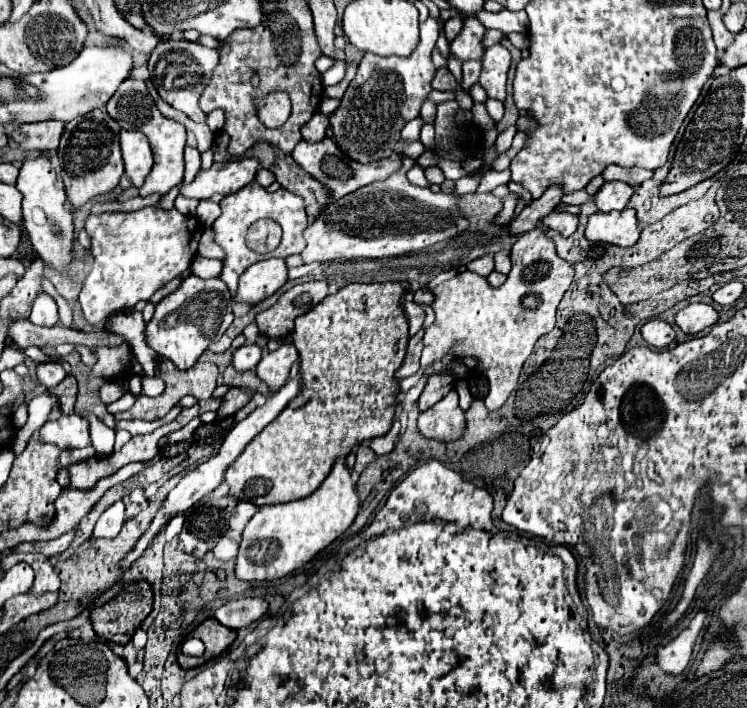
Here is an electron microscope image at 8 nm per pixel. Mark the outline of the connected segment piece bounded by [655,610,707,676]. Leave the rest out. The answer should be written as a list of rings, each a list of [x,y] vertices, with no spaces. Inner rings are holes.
[[[705,610],[698,612],[691,620],[691,632],[681,632],[675,640],[671,640],[655,654],[655,664],[659,664],[659,668],[665,674],[681,676],[681,672],[687,668],[687,664],[691,662],[691,652],[695,648],[697,636],[703,630],[706,618]]]

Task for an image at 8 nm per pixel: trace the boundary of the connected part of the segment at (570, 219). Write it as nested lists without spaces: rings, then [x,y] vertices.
[[[551,212],[541,222],[551,230],[559,232],[561,236],[571,236],[577,230],[577,216],[567,212]]]

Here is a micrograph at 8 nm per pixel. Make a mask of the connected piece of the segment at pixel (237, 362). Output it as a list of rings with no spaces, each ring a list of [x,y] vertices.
[[[245,344],[241,346],[235,354],[233,354],[233,366],[237,370],[249,370],[249,368],[255,368],[257,362],[261,360],[263,356],[263,348],[257,346],[257,344]]]

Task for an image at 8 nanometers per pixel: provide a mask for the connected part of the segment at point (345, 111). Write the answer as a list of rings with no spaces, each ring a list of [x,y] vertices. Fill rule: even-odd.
[[[427,18],[421,24],[421,40],[411,56],[375,56],[365,54],[357,76],[351,80],[345,96],[341,98],[341,106],[335,114],[331,114],[333,136],[337,144],[349,158],[357,162],[369,162],[377,158],[387,158],[393,154],[393,146],[399,140],[401,128],[419,116],[421,104],[431,92],[431,80],[435,76],[435,66],[431,62],[431,52],[439,38],[439,30],[445,26],[443,18]]]

